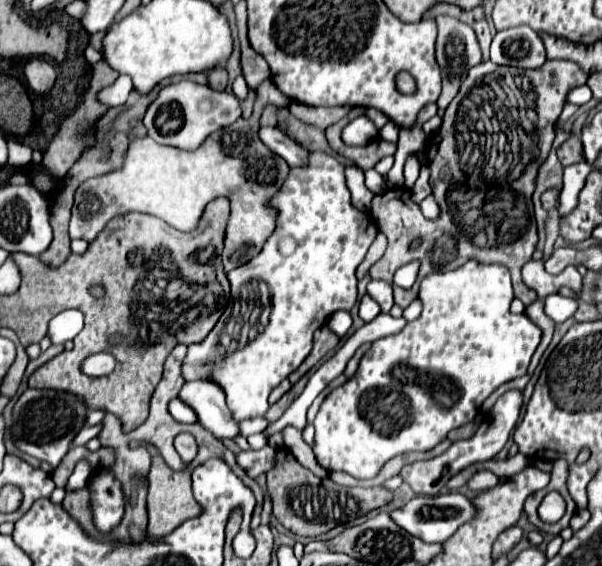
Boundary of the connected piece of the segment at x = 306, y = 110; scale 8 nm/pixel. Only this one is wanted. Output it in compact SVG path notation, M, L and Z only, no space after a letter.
M291 102L289 104L289 112L299 118L301 122L307 122L307 124L313 124L317 126L319 130L325 130L329 128L331 124L335 124L335 120L343 118L349 108L347 106L337 106L337 108L313 108L313 106L307 106L307 104L297 104L297 102Z

